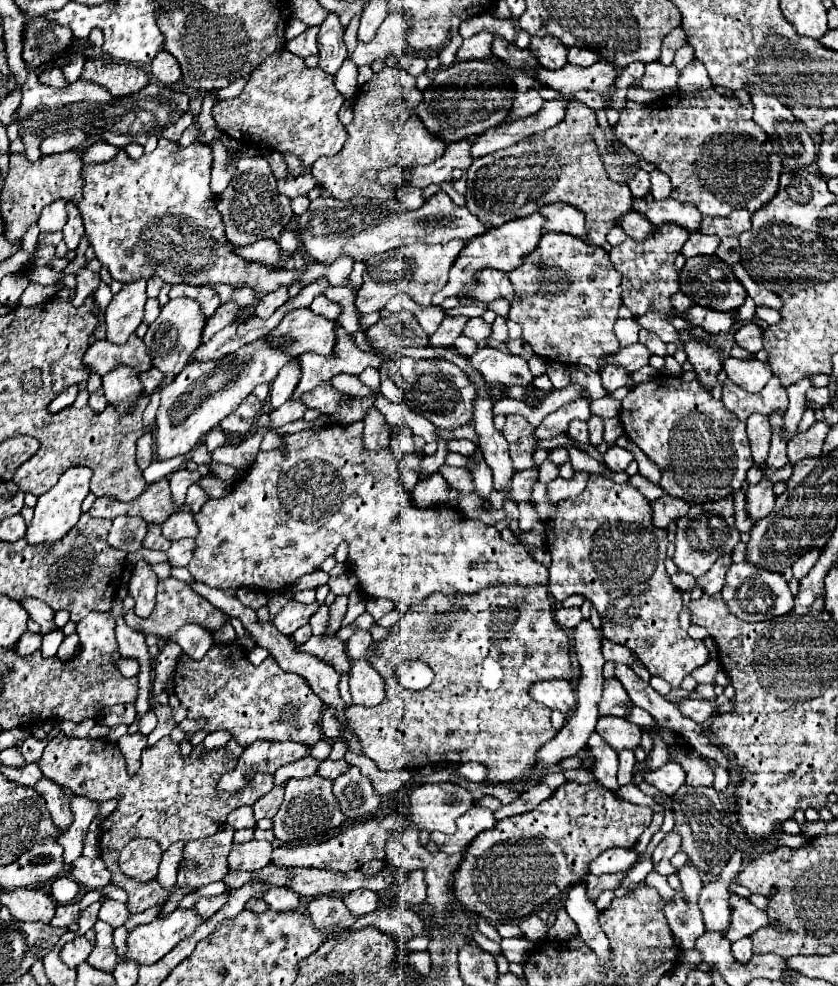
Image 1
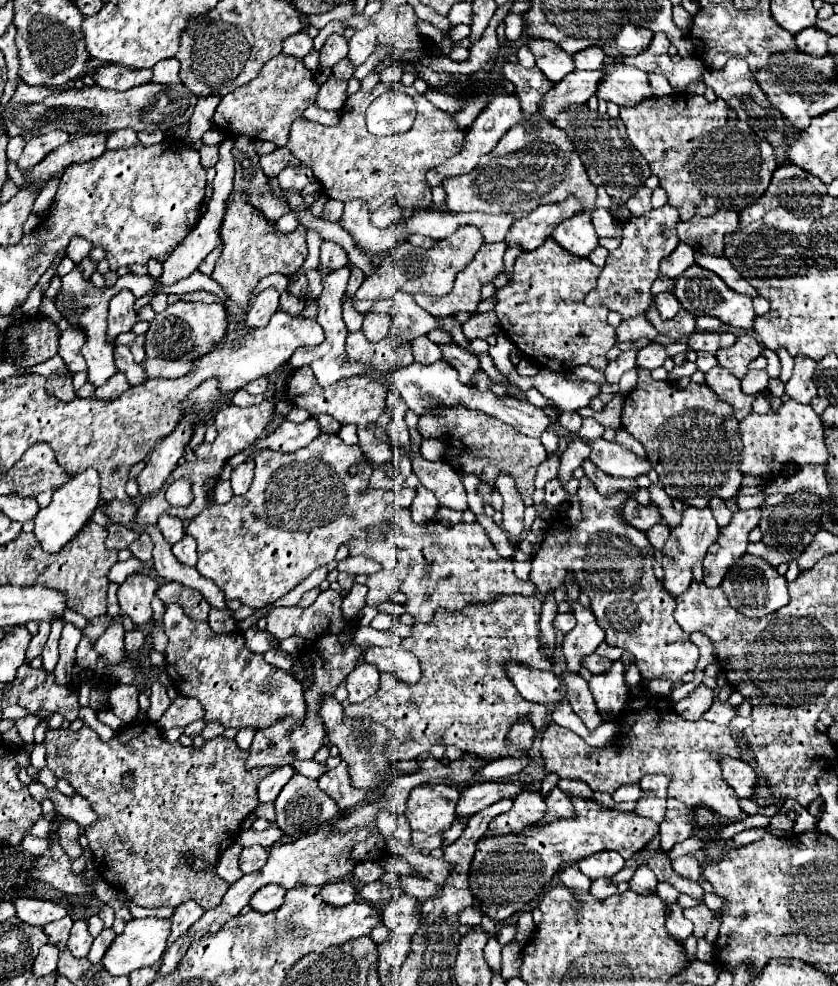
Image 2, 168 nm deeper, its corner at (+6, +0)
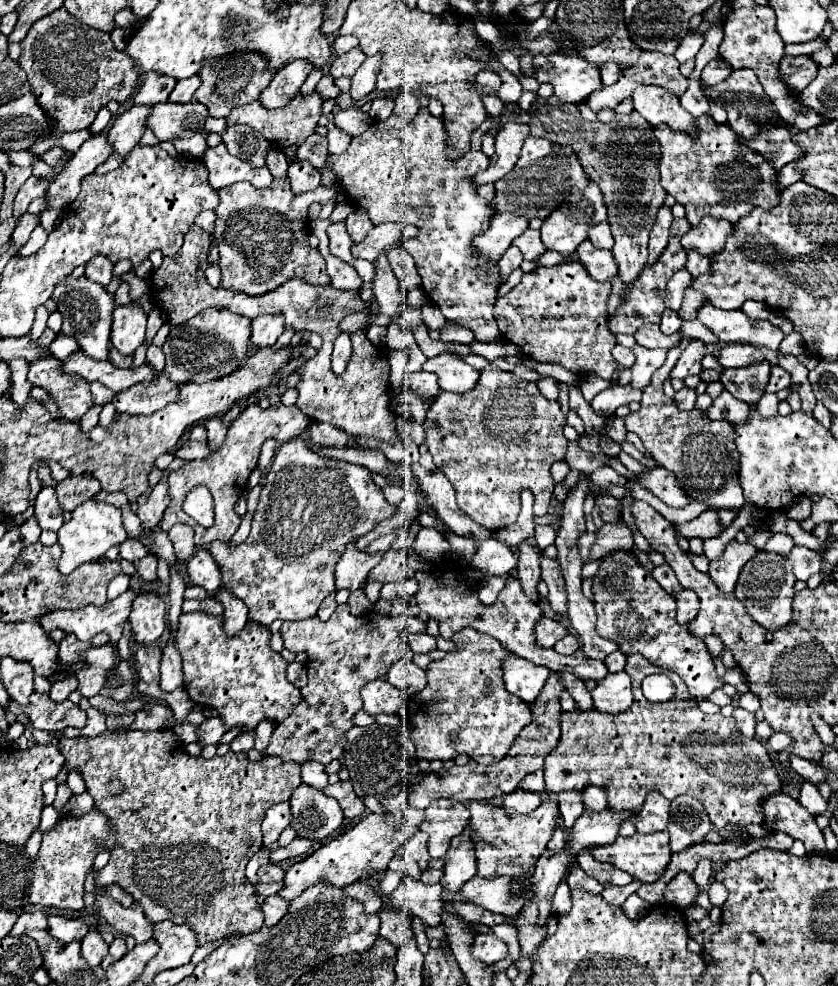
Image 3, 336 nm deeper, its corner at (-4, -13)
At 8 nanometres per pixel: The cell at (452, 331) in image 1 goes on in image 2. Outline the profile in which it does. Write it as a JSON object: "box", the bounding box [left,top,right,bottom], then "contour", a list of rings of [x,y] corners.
{"box":[412,335,440,365],"contour":[[[422,335],[412,341],[412,355],[414,355],[416,363],[432,365],[440,359],[440,347],[436,343],[432,343],[426,335]]]}

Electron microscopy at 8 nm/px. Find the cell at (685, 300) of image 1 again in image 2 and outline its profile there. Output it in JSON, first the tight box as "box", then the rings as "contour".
{"box":[654,293,680,321],"contour":[[[658,293],[656,297],[654,297],[654,305],[656,305],[656,309],[658,309],[658,313],[660,313],[660,317],[666,321],[666,319],[672,319],[678,311],[680,311],[680,303],[678,303],[678,299],[676,299],[676,295],[674,293]]]}

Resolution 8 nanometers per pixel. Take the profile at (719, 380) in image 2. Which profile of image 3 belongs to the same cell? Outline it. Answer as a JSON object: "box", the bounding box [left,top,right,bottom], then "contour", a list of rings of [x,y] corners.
{"box":[706,390,752,424],"contour":[[[722,390],[718,398],[714,398],[712,406],[706,410],[712,420],[730,420],[732,424],[746,424],[750,418],[752,406],[734,398],[728,390]]]}

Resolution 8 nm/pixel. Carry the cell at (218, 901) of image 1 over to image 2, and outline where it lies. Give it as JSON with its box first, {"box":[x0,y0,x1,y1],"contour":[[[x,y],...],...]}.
{"box":[168,901,204,945],"contour":[[[186,901],[186,903],[178,905],[174,909],[174,915],[170,917],[172,933],[168,937],[168,945],[172,945],[178,937],[182,937],[202,917],[202,913],[204,913],[204,909],[198,903],[194,903],[194,901]]]}

